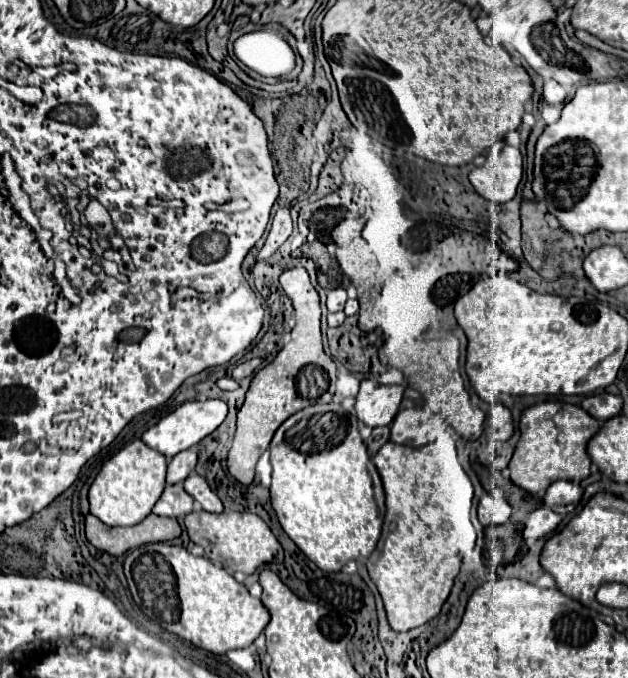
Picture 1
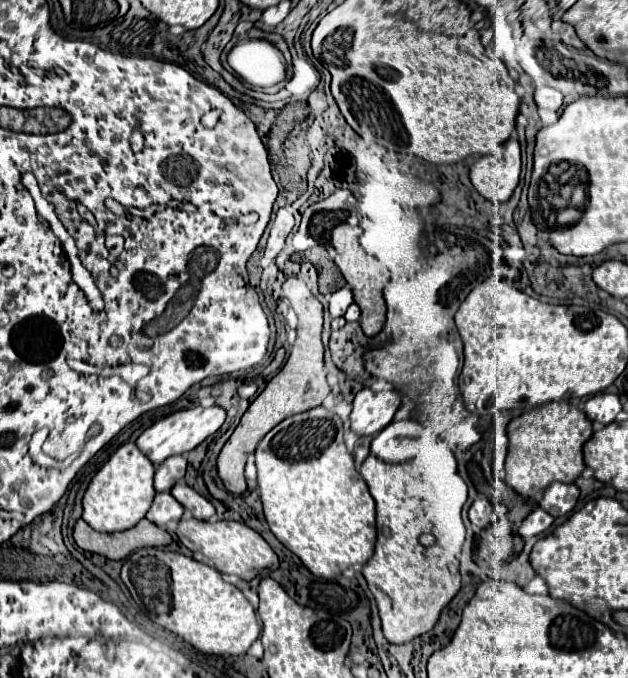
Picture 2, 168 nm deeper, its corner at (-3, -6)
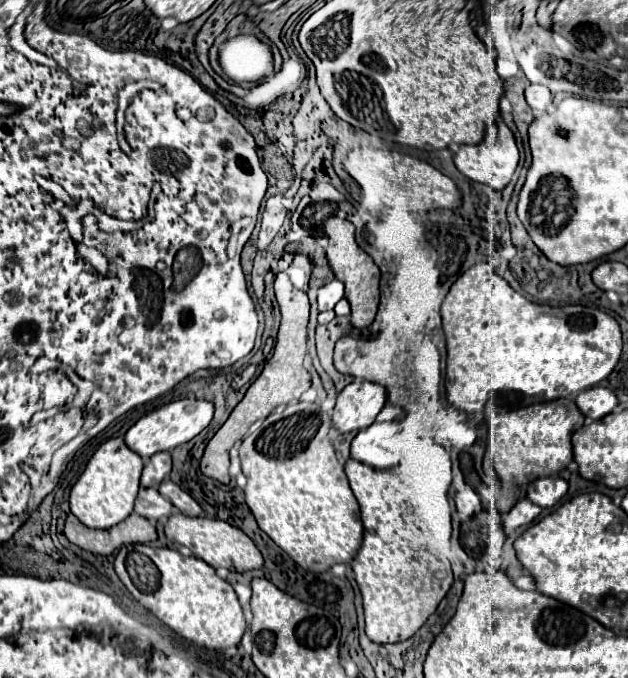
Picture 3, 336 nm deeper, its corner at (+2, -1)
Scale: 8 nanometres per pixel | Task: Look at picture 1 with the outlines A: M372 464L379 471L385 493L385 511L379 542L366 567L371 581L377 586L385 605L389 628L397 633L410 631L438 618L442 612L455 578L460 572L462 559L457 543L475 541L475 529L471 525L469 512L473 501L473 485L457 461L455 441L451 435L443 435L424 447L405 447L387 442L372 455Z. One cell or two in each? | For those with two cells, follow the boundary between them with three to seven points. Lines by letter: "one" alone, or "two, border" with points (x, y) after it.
A: one

